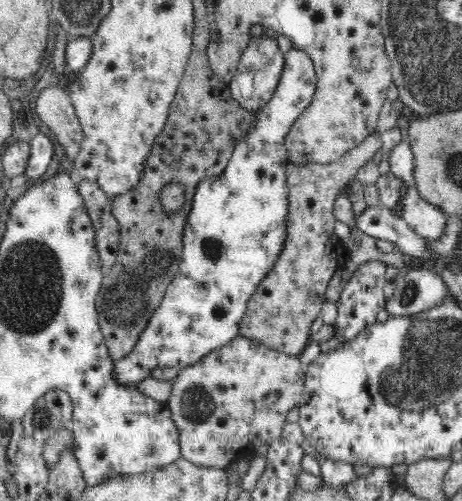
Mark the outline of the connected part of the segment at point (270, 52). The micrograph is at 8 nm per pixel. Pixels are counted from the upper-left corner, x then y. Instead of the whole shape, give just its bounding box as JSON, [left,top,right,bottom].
[228,33,284,114]

